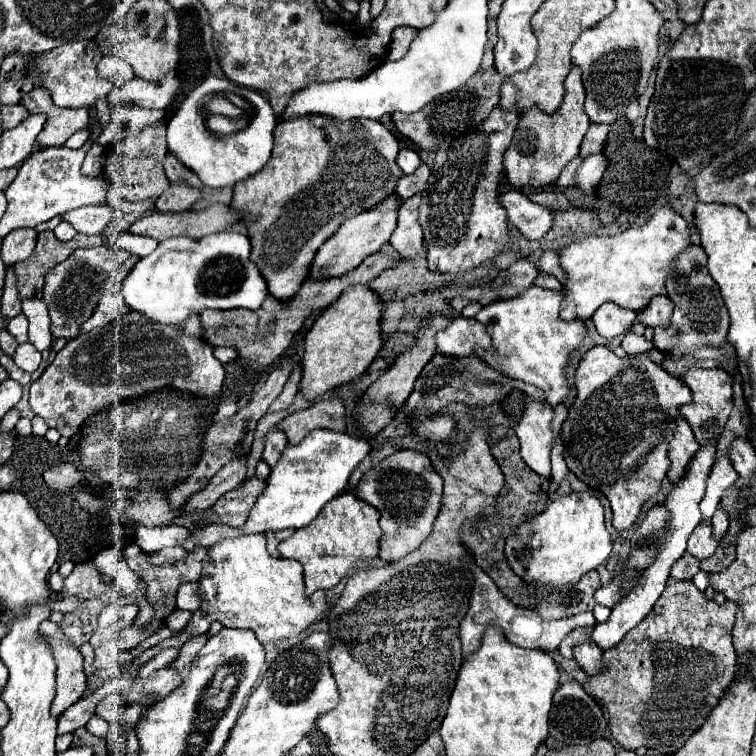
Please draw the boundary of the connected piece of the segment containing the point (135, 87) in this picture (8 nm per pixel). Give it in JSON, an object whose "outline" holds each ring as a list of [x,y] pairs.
{"outline":[[[167,73],[161,81],[141,81],[139,77],[127,81],[123,87],[117,87],[109,93],[109,105],[123,107],[123,105],[137,105],[145,109],[167,109],[175,99],[179,89],[177,73]]]}

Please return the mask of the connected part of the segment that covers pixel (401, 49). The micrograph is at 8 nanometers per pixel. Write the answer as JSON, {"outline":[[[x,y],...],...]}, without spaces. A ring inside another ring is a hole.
{"outline":[[[403,25],[403,27],[393,29],[393,37],[387,47],[387,59],[391,59],[391,61],[401,59],[409,51],[409,45],[415,39],[415,35],[417,35],[417,29],[413,29],[413,27]]]}

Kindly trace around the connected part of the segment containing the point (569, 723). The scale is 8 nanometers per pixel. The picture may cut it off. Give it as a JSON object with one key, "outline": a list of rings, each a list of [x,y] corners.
{"outline":[[[569,681],[563,683],[561,689],[555,693],[553,697],[553,729],[551,735],[547,737],[545,745],[549,749],[557,749],[557,747],[565,747],[565,745],[589,745],[589,741],[601,739],[607,731],[607,721],[601,715],[601,707],[597,705],[597,701],[587,695],[587,691],[577,683],[577,681]]]}

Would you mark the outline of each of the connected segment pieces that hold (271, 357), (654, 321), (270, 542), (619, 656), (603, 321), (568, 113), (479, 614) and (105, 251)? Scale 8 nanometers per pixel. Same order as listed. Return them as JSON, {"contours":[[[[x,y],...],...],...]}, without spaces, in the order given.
{"contours":[[[[375,253],[375,255],[369,255],[369,259],[365,259],[357,269],[353,269],[341,277],[327,277],[327,279],[311,279],[309,277],[301,285],[301,291],[287,303],[275,301],[275,297],[267,295],[263,305],[255,311],[251,311],[251,309],[229,309],[229,311],[207,309],[205,313],[201,313],[203,339],[211,347],[219,347],[219,345],[235,347],[243,365],[249,365],[251,369],[263,369],[263,367],[271,365],[279,355],[283,355],[283,351],[289,347],[293,335],[301,329],[305,317],[309,317],[309,313],[313,309],[329,307],[341,295],[341,291],[345,287],[365,285],[365,283],[373,281],[375,277],[379,277],[381,271],[385,271],[393,265],[395,265],[393,259],[389,259],[383,253]]],[[[665,295],[655,297],[643,311],[641,311],[641,321],[647,327],[657,327],[657,325],[669,325],[669,317],[673,313],[671,299]]],[[[287,529],[287,531],[267,531],[265,537],[267,537],[267,551],[273,555],[273,557],[279,557],[279,551],[277,551],[277,545],[291,537],[293,535],[293,529]]],[[[669,579],[651,613],[631,629],[617,647],[603,653],[605,671],[597,677],[589,677],[589,687],[591,695],[607,707],[611,735],[623,749],[635,751],[647,747],[673,755],[705,721],[713,703],[717,705],[719,697],[735,677],[737,653],[731,641],[735,613],[737,605],[733,601],[719,605],[715,599],[707,599],[693,581]]],[[[605,303],[597,309],[597,313],[593,313],[593,323],[597,327],[597,333],[605,339],[625,335],[635,321],[637,321],[637,313],[629,309],[621,309],[619,305],[613,303]]],[[[573,67],[565,81],[565,101],[557,113],[547,115],[539,109],[529,109],[525,115],[521,115],[519,125],[515,129],[513,143],[505,151],[505,157],[503,157],[505,177],[511,187],[541,189],[545,185],[551,185],[558,179],[561,169],[573,157],[579,155],[581,141],[587,133],[587,127],[591,125],[589,117],[585,115],[583,101],[585,101],[585,91],[583,91],[583,83],[581,83],[581,71],[577,67]]],[[[467,555],[467,563],[473,569],[473,577],[475,577],[475,587],[473,587],[473,595],[471,595],[471,605],[469,611],[465,615],[465,619],[461,621],[459,627],[459,639],[461,639],[461,653],[463,659],[467,659],[469,655],[473,655],[479,647],[481,647],[481,637],[485,633],[487,627],[499,627],[503,629],[503,635],[507,637],[509,643],[517,645],[517,647],[529,647],[529,649],[557,649],[559,643],[563,641],[563,637],[575,629],[575,627],[587,627],[587,625],[595,625],[595,617],[591,611],[583,611],[575,617],[569,619],[557,619],[557,621],[545,621],[541,619],[533,609],[525,609],[519,607],[515,603],[511,603],[495,585],[495,581],[485,575],[473,561],[471,555]]],[[[109,245],[93,247],[93,249],[77,249],[73,257],[69,257],[65,263],[59,263],[49,271],[45,277],[43,287],[43,301],[47,303],[49,317],[51,317],[51,335],[55,339],[75,339],[81,331],[81,325],[93,315],[107,279],[111,277],[111,271],[115,271],[115,255]]]]}

